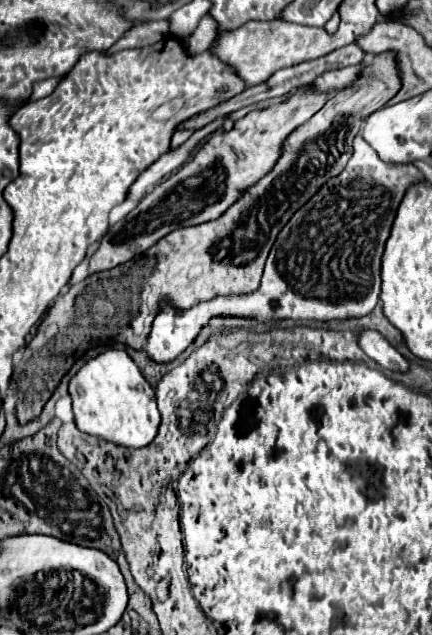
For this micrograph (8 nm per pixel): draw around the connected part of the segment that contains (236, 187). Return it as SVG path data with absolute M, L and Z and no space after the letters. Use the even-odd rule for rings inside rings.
M325 93L295 94L283 104L249 112L245 118L237 120L229 132L213 134L179 172L155 186L133 212L111 226L109 234L101 238L97 252L91 256L89 270L101 272L115 268L145 252L173 230L219 218L219 214L223 214L247 186L255 184L271 170L285 138L297 126L307 122L327 100Z

